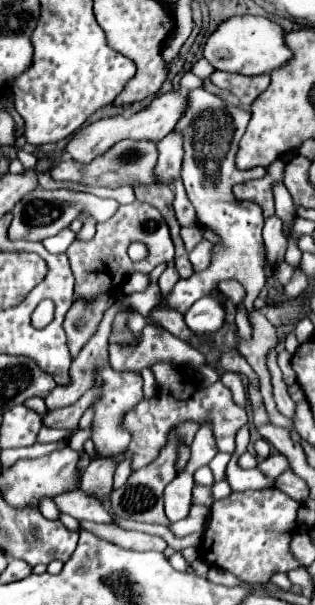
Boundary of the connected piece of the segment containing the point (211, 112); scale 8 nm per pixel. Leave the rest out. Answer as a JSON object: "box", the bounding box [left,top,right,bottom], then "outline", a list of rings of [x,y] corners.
{"box":[163,88,267,314],"outline":[[[197,88],[191,90],[187,96],[187,108],[181,116],[181,120],[175,124],[175,132],[181,132],[183,136],[183,168],[181,168],[181,180],[187,190],[187,198],[195,206],[197,220],[205,228],[213,230],[221,240],[219,244],[213,244],[211,250],[211,264],[207,270],[193,274],[187,280],[179,280],[173,290],[163,300],[163,308],[173,308],[181,314],[185,314],[193,302],[197,302],[203,296],[211,296],[217,292],[217,286],[221,280],[237,280],[241,286],[245,286],[245,307],[253,312],[254,301],[261,288],[265,286],[265,272],[263,272],[263,210],[255,202],[241,202],[233,196],[231,188],[239,182],[247,182],[253,178],[261,178],[267,174],[265,168],[253,168],[253,170],[237,170],[235,168],[235,154],[239,140],[245,132],[245,126],[251,118],[251,112],[239,108],[237,104],[229,104],[221,100],[219,96]]]}

